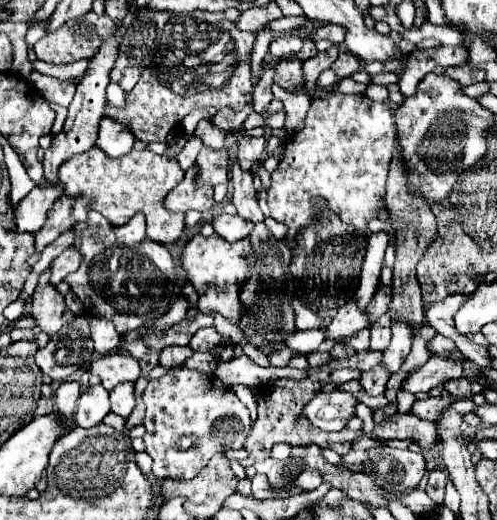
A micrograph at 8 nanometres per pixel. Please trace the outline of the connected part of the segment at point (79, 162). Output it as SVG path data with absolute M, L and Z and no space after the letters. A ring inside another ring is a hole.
M94 147L90 153L82 153L82 157L72 157L70 161L62 163L58 177L64 185L64 195L54 201L44 226L35 235L36 253L42 253L46 245L50 245L60 233L68 231L74 223L86 221L90 209L102 213L110 225L124 225L140 211L146 215L148 237L162 245L174 243L184 231L184 215L170 213L164 207L164 197L168 191L184 179L176 159L170 161L168 157L152 151L134 151L114 161L106 157L102 149ZM74 193L80 193L80 197L74 199Z

